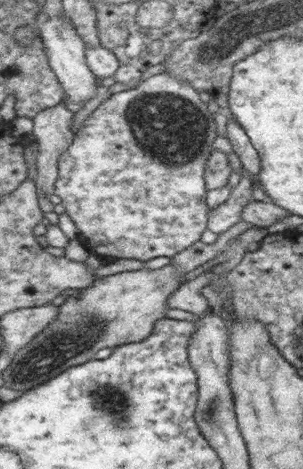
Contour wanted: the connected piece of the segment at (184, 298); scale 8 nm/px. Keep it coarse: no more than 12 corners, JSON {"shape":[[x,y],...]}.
{"shape":[[208,269],[168,296],[174,309],[196,316],[208,311],[202,288],[212,279]]}

